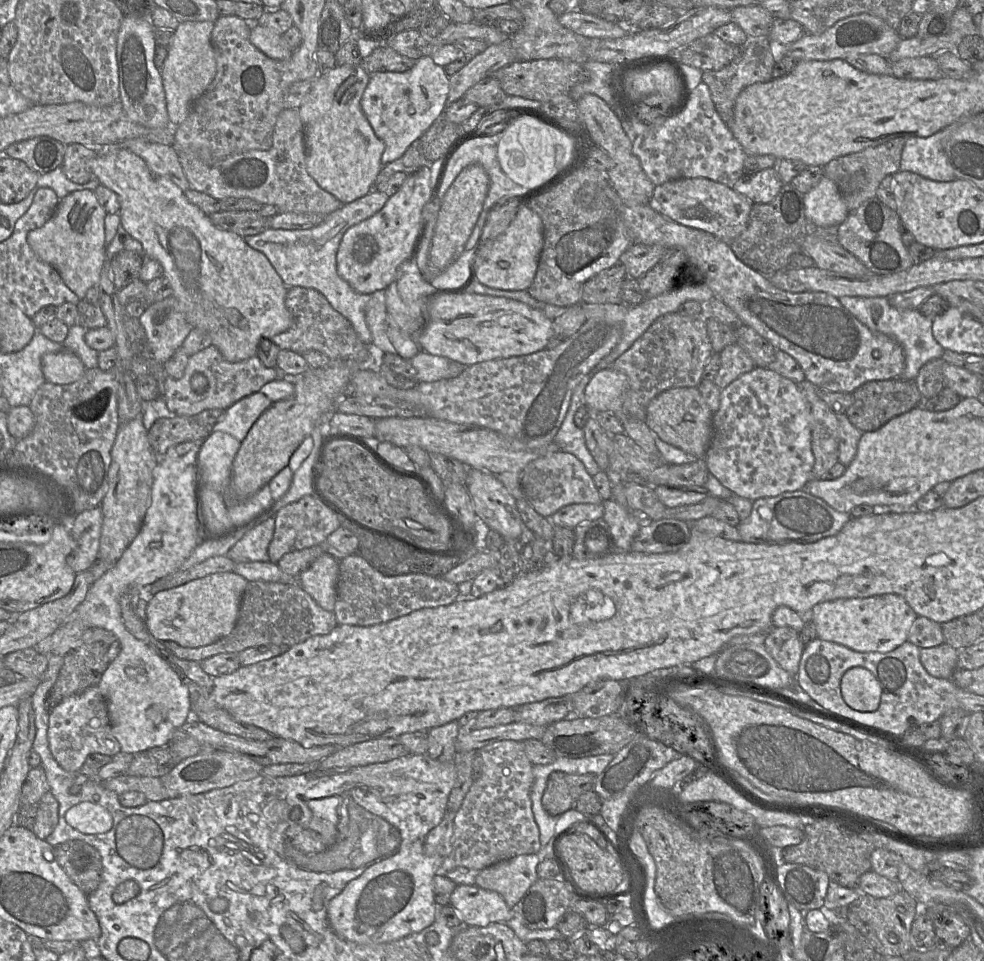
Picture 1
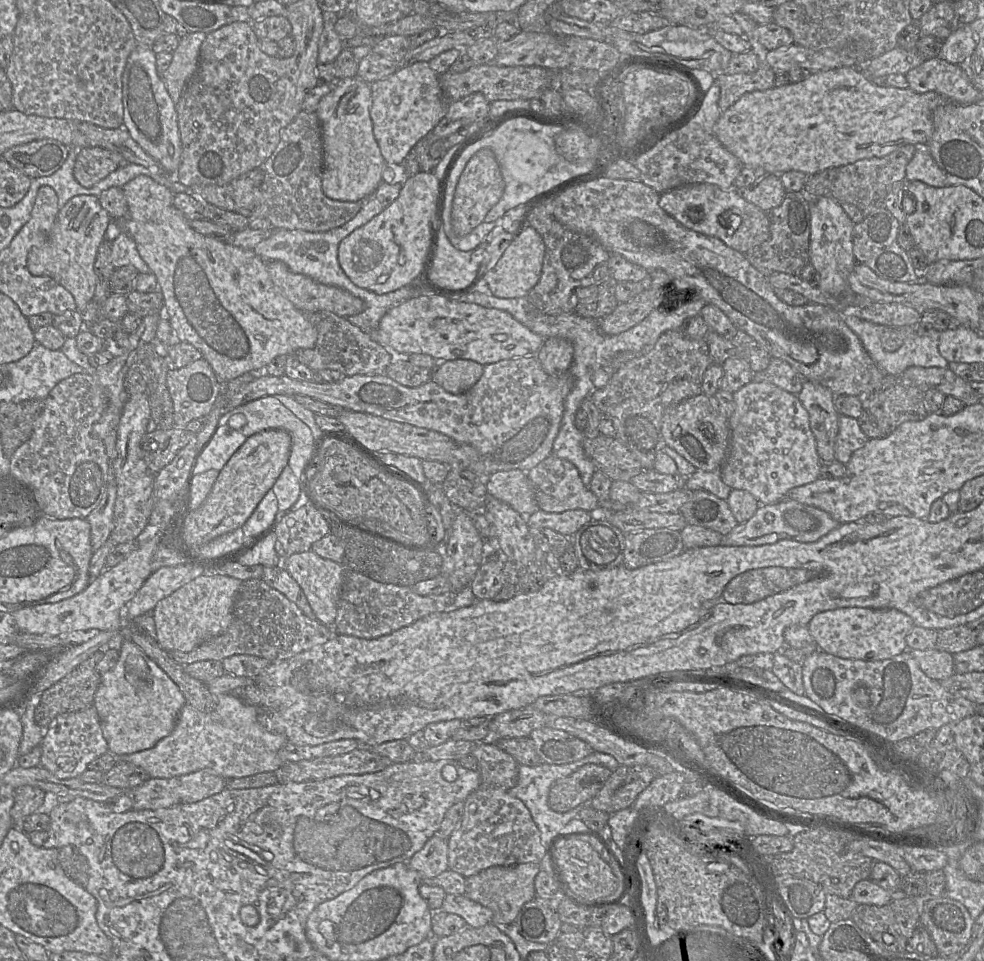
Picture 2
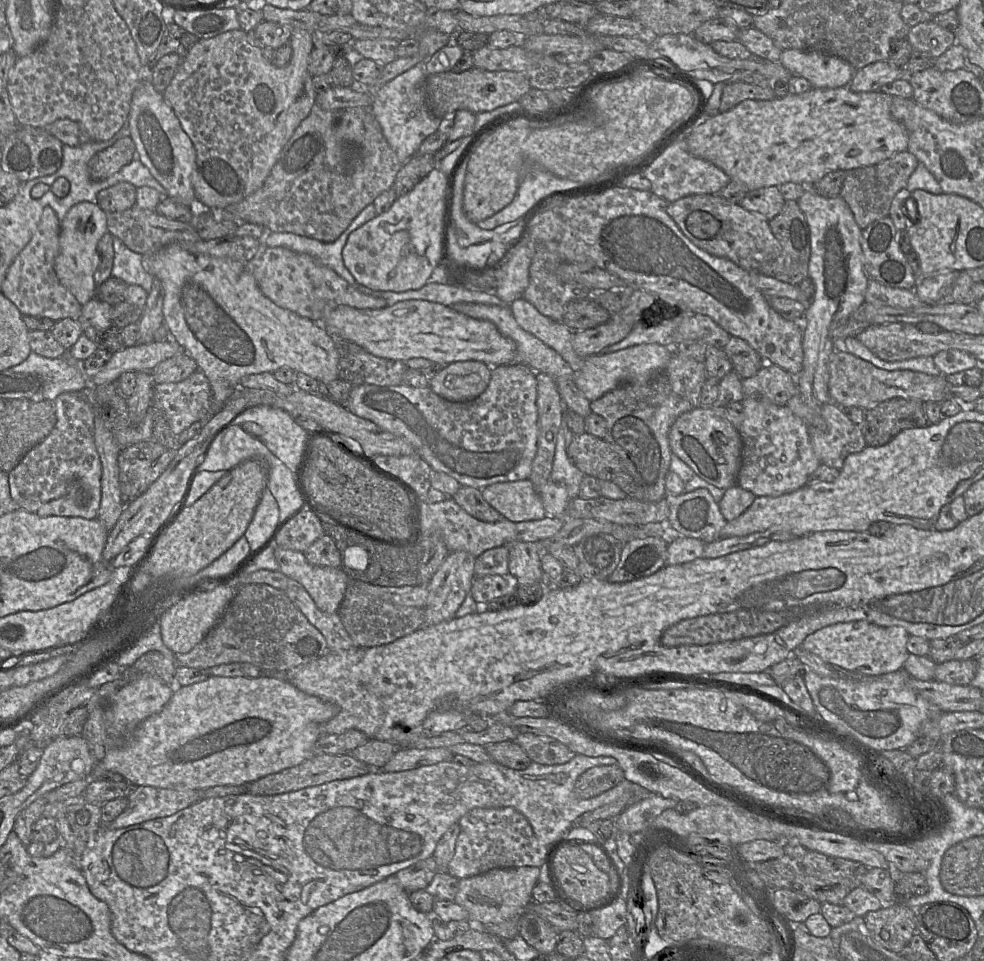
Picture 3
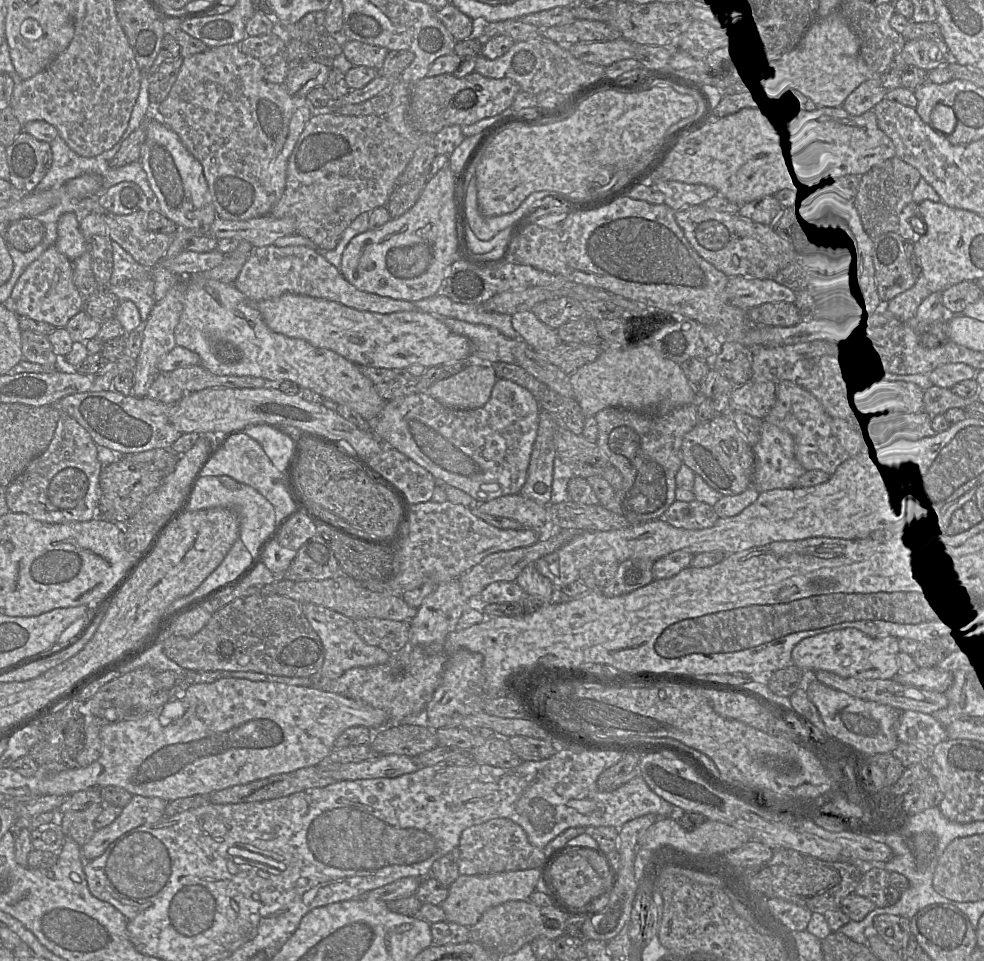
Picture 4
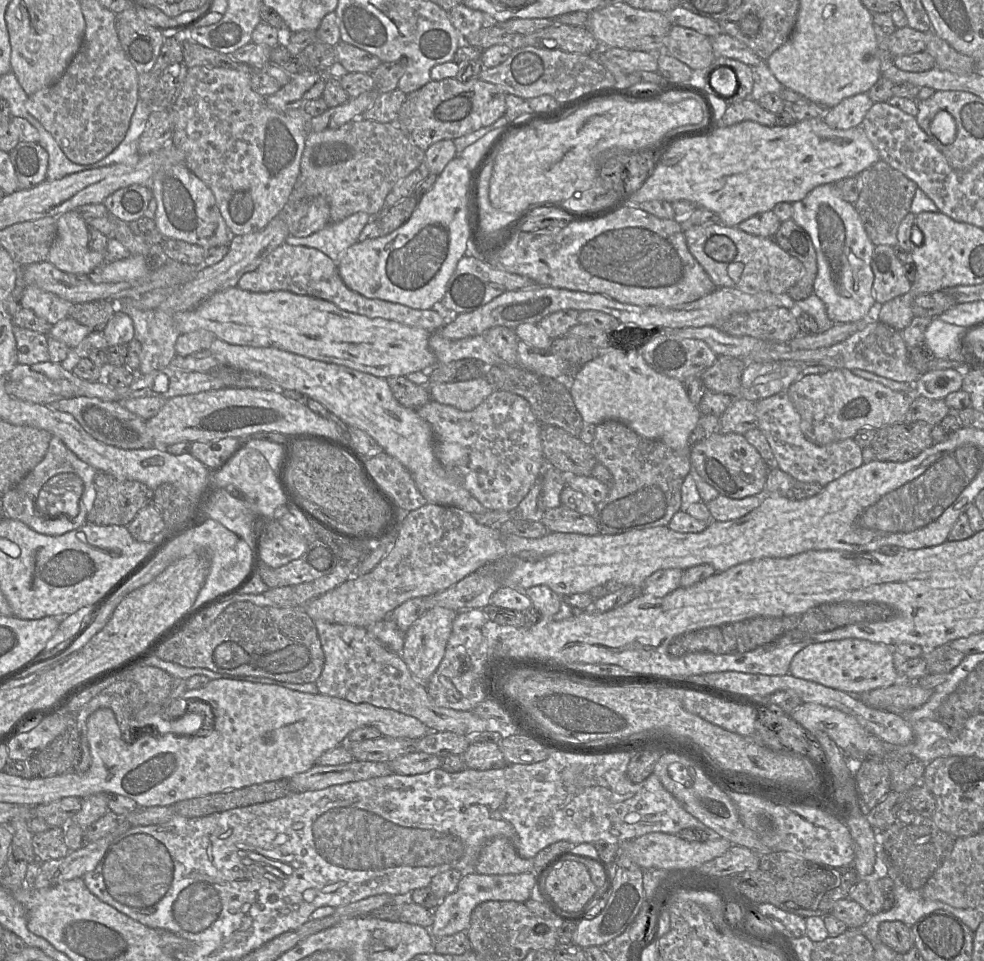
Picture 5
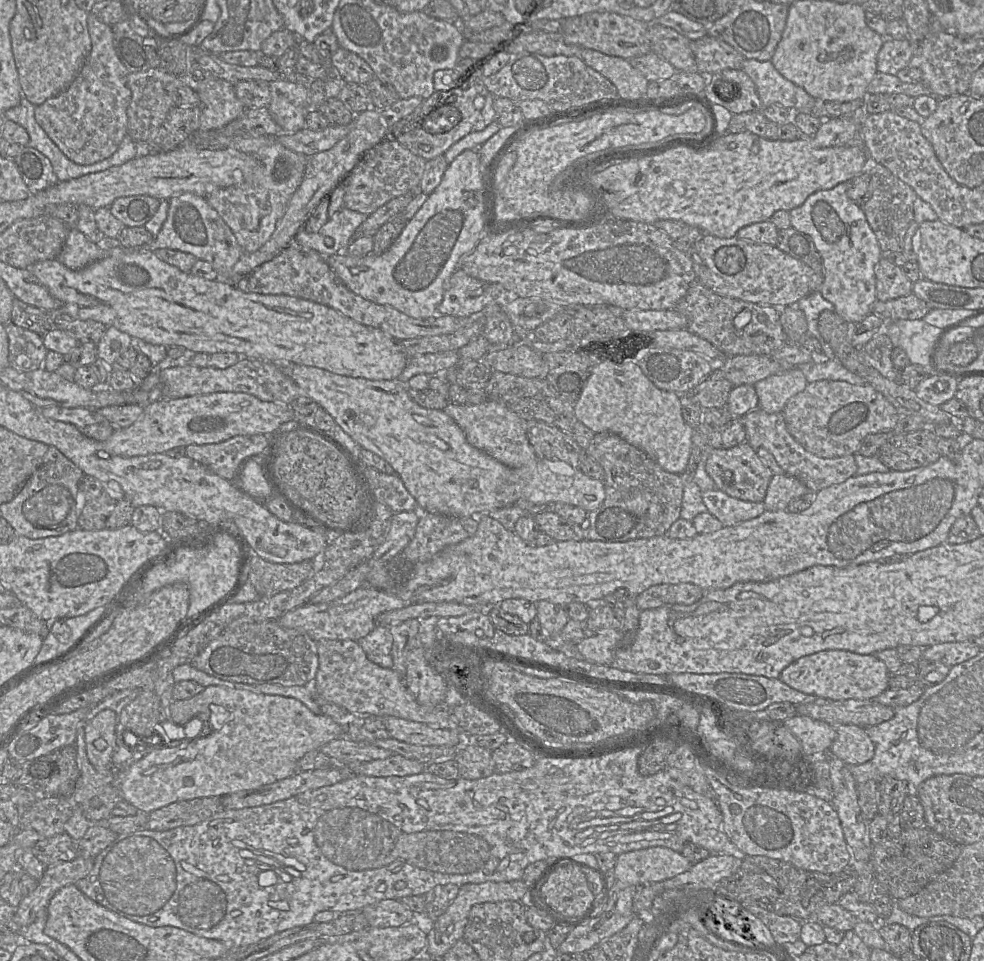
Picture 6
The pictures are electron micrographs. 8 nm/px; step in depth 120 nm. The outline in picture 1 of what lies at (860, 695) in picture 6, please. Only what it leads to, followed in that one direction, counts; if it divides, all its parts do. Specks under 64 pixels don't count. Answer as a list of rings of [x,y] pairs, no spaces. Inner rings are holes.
[[[897,594],[867,598],[848,598],[816,604],[807,618],[815,625],[817,638],[846,646],[857,652],[890,652],[908,641],[910,629],[918,615]]]

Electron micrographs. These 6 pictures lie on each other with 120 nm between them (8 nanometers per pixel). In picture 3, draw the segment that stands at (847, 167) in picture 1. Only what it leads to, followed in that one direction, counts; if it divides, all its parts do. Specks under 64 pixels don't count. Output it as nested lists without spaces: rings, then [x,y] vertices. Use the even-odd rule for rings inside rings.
[[[902,151],[881,163],[847,171],[839,196],[845,200],[861,230],[872,222],[889,216],[891,202],[907,181],[919,161],[909,151]]]

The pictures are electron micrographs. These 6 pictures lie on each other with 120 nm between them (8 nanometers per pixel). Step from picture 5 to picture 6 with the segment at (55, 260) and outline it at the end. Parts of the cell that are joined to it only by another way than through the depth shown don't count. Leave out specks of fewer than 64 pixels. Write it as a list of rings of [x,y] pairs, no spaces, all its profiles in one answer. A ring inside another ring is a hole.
[[[73,226],[70,227],[63,248],[56,259],[71,270],[80,270],[108,256],[110,250],[113,248],[105,249],[91,242]]]

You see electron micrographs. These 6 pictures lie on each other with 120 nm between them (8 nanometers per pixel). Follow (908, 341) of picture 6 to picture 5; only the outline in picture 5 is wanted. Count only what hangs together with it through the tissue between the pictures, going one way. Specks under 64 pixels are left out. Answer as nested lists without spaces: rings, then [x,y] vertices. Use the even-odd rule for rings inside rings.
[[[933,318],[926,328],[924,343],[937,359],[958,361],[961,357],[958,338],[963,327]]]

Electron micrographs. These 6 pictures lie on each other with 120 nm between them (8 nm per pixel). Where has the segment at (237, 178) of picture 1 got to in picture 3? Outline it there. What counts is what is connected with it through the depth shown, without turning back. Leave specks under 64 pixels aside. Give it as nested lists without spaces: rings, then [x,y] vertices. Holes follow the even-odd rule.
[[[315,104],[311,109],[309,115],[299,124],[292,137],[282,149],[278,160],[273,166],[263,185],[241,202],[229,205],[224,210],[232,213],[237,219],[263,226],[267,232],[294,233],[297,235],[317,239],[322,242],[333,242],[347,229],[352,220],[368,204],[373,203],[375,198],[381,192],[392,188],[401,166],[401,161],[399,160],[396,152],[393,150],[393,148],[384,137],[381,126],[371,108],[353,107],[342,111],[329,111],[320,108]]]

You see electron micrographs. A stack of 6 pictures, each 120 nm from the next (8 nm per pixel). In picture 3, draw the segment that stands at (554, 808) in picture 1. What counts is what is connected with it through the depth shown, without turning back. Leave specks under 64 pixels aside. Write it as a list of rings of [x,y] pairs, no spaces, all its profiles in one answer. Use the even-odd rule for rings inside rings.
[[[614,765],[594,766],[582,773],[574,784],[577,799],[590,799],[617,786],[624,780],[624,772]]]

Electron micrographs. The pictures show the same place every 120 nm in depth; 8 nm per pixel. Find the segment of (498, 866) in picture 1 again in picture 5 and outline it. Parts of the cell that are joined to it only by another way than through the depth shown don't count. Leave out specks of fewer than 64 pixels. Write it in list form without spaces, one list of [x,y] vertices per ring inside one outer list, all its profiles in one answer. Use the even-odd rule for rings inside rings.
[[[533,872],[500,875],[478,873],[466,874],[462,876],[456,890],[442,899],[439,902],[439,905],[434,909],[434,921],[430,928],[430,932],[434,939],[461,931],[466,932],[470,925],[471,914],[477,905],[490,900],[525,903],[530,899],[533,887]]]

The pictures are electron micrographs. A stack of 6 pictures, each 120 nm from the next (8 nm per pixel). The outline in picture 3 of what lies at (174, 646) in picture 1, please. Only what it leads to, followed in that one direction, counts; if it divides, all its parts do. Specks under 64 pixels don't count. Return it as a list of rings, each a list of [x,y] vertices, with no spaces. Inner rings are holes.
[[[246,584],[238,589],[223,615],[203,640],[188,653],[175,654],[175,656],[178,666],[189,668],[209,669],[221,664],[247,662],[256,665],[262,671],[288,671],[296,666],[317,660],[328,652],[325,637],[308,621],[284,591],[268,584]]]

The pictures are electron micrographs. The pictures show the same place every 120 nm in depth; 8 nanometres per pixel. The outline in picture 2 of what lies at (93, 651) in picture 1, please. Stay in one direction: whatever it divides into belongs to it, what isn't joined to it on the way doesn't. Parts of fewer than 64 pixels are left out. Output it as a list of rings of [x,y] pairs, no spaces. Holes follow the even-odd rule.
[[[96,652],[75,667],[68,675],[40,694],[34,720],[46,730],[60,714],[82,711],[94,704],[101,682],[97,663],[103,652]]]

